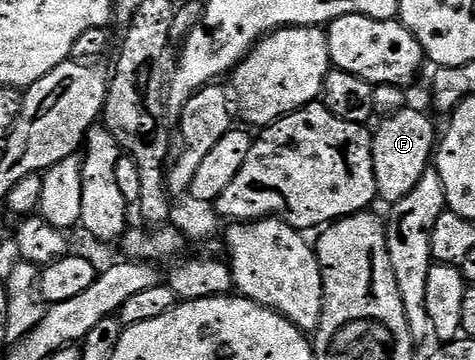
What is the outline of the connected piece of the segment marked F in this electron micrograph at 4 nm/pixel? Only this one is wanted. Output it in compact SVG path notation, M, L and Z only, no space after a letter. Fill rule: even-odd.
M406 106L402 112L397 112L393 116L384 117L380 121L377 132L372 133L373 138L373 169L375 170L375 182L377 183L377 195L383 201L396 202L403 199L423 178L425 172L430 171L431 161L435 156L435 145L439 140L439 132L433 129L433 124L421 112L416 112L413 106Z

